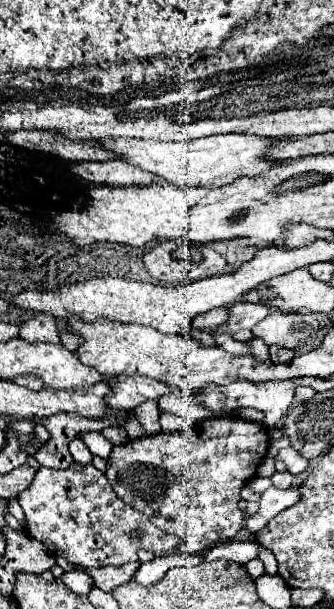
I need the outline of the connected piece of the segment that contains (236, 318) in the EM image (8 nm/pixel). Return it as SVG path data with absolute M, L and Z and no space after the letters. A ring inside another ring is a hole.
M240 301L236 305L232 305L228 309L228 321L224 323L224 331L228 335L234 335L242 329L252 329L258 321L262 321L266 315L270 313L268 307L264 305L254 305L254 303L246 303L246 301Z

